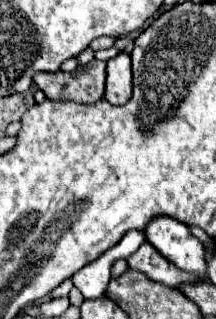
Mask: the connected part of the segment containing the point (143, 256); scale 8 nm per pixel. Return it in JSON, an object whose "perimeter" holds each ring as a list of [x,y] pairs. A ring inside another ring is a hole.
{"perimeter":[[[143,242],[139,250],[131,254],[127,258],[127,264],[129,268],[149,276],[149,280],[171,286],[171,288],[179,288],[181,284],[191,284],[197,280],[191,274],[181,272],[179,268],[173,268],[173,264],[169,264],[149,242]]]}

